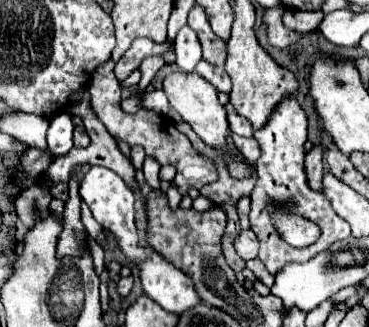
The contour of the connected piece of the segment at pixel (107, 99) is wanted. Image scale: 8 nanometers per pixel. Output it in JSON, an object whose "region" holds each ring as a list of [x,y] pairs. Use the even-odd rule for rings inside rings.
{"region":[[[108,60],[106,64],[98,66],[92,74],[92,84],[88,86],[90,92],[90,104],[94,108],[94,114],[98,116],[98,120],[106,126],[106,130],[116,138],[122,140],[130,146],[140,144],[146,150],[146,156],[156,158],[160,164],[172,164],[176,166],[176,176],[174,176],[174,186],[178,188],[180,196],[188,194],[188,188],[202,188],[204,184],[210,184],[214,180],[218,180],[218,174],[214,174],[214,162],[208,160],[206,156],[200,156],[190,140],[176,130],[176,126],[172,122],[168,122],[164,116],[156,114],[154,110],[146,110],[140,108],[136,114],[126,114],[120,108],[120,84],[114,76],[114,62]]]}

